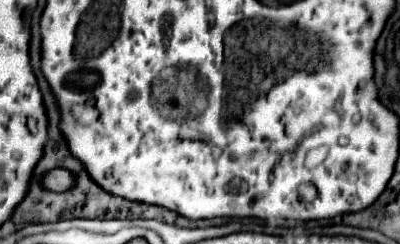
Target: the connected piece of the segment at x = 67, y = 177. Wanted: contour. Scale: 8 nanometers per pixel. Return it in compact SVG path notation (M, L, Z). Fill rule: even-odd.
M57 167L49 173L45 173L43 185L45 185L45 189L51 189L51 191L67 191L75 185L75 175L69 169Z

